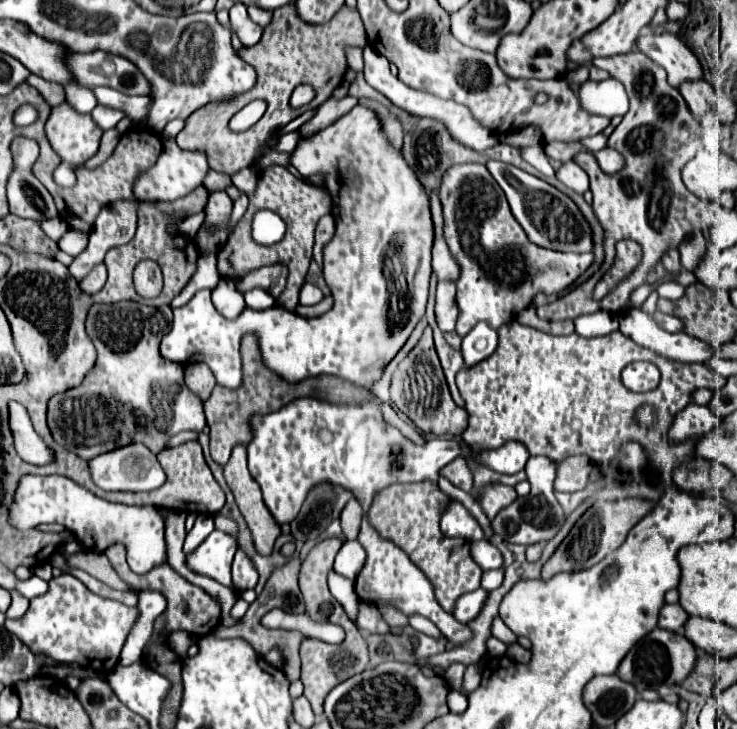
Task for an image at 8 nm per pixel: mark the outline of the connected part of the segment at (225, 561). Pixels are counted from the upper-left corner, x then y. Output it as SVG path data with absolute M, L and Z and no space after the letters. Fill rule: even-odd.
M214 530L194 552L186 554L186 566L196 574L204 574L224 586L232 586L230 564L236 548L236 540L230 534Z

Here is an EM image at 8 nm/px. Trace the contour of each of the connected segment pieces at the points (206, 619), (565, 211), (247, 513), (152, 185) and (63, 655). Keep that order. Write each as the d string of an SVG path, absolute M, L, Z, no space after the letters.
M114 544L104 552L112 564L112 568L118 572L118 576L122 576L122 580L126 580L126 584L130 584L132 590L142 592L142 590L158 590L166 596L166 612L164 612L164 622L166 622L166 632L174 632L174 630L186 630L192 636L206 636L210 634L218 624L220 624L220 604L218 600L214 600L208 592L200 590L198 586L190 584L186 578L182 578L176 570L172 570L168 564L162 564L154 570L150 570L148 574L134 574L130 568L124 568L124 554L126 548L122 548L122 544Z
M488 160L486 162L490 174L504 190L508 204L512 208L514 218L524 228L526 236L532 244L558 250L558 252L592 252L592 238L590 238L590 226L580 214L578 206L560 190L550 186L548 182L512 166L506 162Z
M236 446L224 466L224 480L234 494L234 500L252 532L254 546L260 554L270 554L280 526L264 506L262 494L246 468L246 448Z
M168 140L168 142L164 142L162 154L160 154L158 162L154 164L154 168L138 174L138 180L134 182L134 196L140 202L156 202L156 200L172 202L172 200L178 200L202 184L206 170L208 170L208 162L202 154L182 150L174 140Z
M60 574L48 582L46 594L30 600L30 608L22 618L8 618L6 628L14 632L36 656L108 674L120 660L120 650L136 616L136 608L94 594L72 574Z

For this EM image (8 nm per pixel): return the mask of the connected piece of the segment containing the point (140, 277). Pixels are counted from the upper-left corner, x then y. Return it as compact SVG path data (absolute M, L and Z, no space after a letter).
M144 260L136 266L133 273L134 287L138 294L146 298L146 289L162 289L163 275L154 260Z

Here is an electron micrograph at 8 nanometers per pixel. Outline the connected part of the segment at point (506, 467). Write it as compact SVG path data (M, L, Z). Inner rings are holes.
M510 440L506 444L502 444L502 448L494 448L490 452L472 452L470 448L470 458L478 460L480 464L502 472L502 474L516 474L520 470L524 470L530 454L528 448L524 444L518 444L516 440Z

